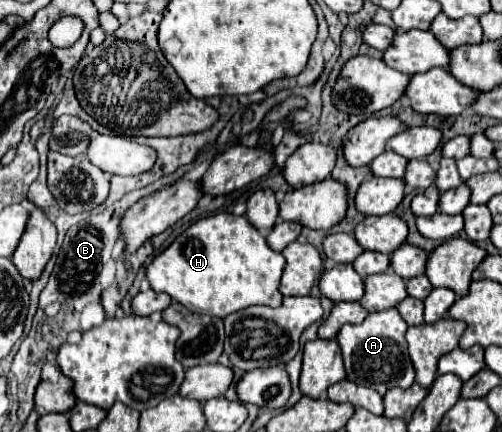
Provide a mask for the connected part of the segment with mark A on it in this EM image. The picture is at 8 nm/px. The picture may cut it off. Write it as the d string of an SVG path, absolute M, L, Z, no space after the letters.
M396 309L370 313L364 319L364 323L358 323L358 325L344 325L338 331L336 341L344 355L346 379L364 387L372 387L380 395L384 395L394 387L408 389L414 383L414 367L412 367L408 345L404 339L406 329L408 325Z

